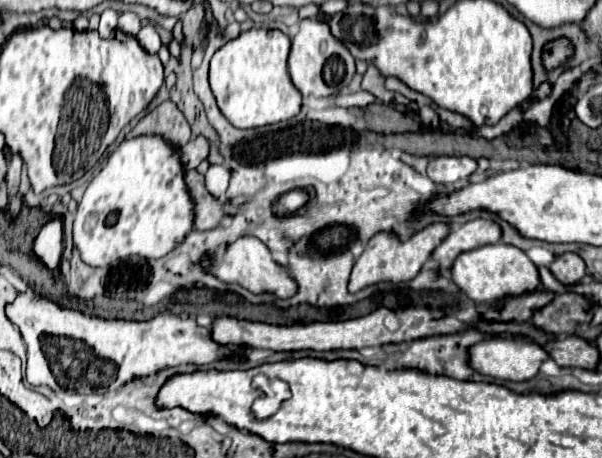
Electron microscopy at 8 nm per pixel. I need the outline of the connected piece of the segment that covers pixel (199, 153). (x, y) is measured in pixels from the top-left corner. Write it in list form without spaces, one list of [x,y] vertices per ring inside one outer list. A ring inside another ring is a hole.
[[[197,136],[193,140],[189,140],[185,146],[181,146],[181,162],[187,170],[197,168],[197,164],[201,160],[205,160],[209,156],[209,140],[205,136]]]

